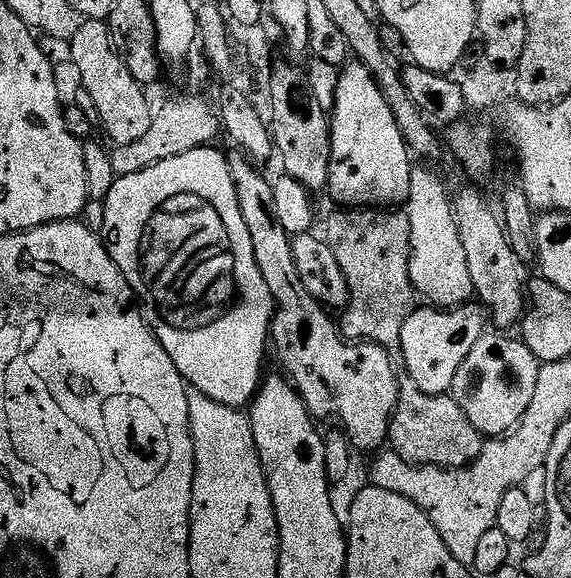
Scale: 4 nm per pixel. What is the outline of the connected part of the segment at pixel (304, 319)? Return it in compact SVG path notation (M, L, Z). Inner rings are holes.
M236 154L229 157L232 178L236 182L236 196L240 198L240 212L244 214L244 223L248 226L248 234L252 234L252 250L256 254L256 266L260 266L260 274L264 274L264 282L268 282L268 290L274 299L274 322L272 325L272 348L278 351L278 360L283 364L288 377L300 398L306 403L310 415L319 421L335 416L341 427L348 433L348 440L355 449L370 452L381 449L390 435L390 419L398 405L400 376L394 373L395 361L380 347L369 342L351 342L342 335L342 329L329 316L331 314L321 301L308 292L300 280L293 258L292 236L284 230L273 208L273 183L265 180L257 172L255 165L245 155Z

